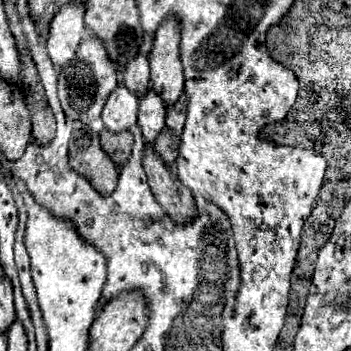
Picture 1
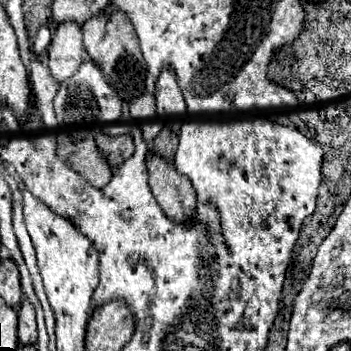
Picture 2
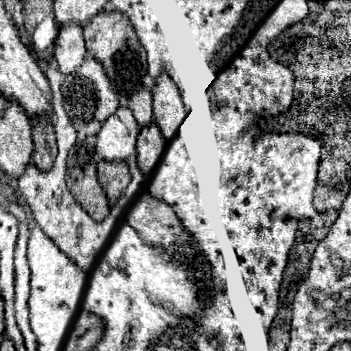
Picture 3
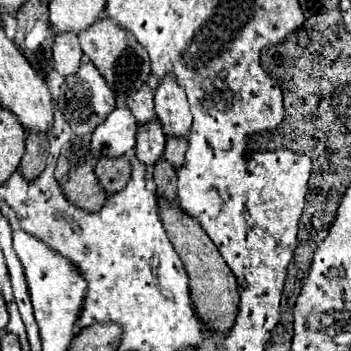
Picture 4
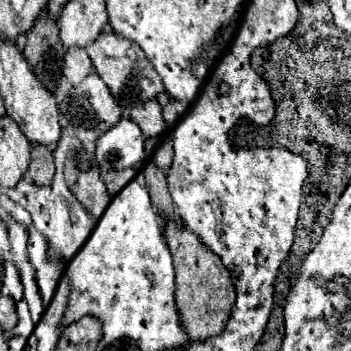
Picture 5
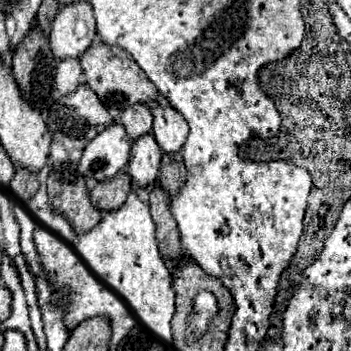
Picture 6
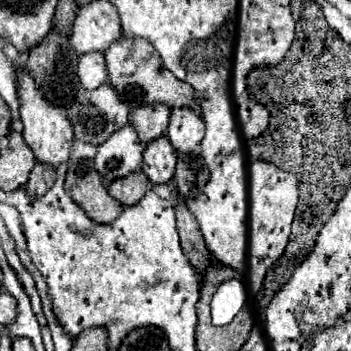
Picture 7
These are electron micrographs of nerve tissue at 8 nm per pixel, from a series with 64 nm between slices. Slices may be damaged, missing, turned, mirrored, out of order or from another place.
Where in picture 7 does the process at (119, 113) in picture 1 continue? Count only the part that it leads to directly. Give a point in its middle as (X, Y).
(121, 155)

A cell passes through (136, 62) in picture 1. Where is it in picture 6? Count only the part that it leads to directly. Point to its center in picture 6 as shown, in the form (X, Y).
(138, 120)

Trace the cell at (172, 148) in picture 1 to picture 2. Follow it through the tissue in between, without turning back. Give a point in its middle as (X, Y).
(164, 143)

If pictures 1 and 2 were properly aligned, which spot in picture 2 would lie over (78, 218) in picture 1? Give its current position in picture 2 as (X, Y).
(74, 203)

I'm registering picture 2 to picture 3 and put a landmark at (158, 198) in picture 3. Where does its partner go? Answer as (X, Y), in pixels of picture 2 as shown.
(185, 183)

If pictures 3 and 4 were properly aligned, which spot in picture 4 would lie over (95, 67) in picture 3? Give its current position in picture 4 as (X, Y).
(92, 63)

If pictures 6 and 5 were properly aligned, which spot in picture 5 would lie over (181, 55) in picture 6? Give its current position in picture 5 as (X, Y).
(196, 57)

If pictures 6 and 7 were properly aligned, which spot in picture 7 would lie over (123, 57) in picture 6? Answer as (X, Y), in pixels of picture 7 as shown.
(147, 45)

